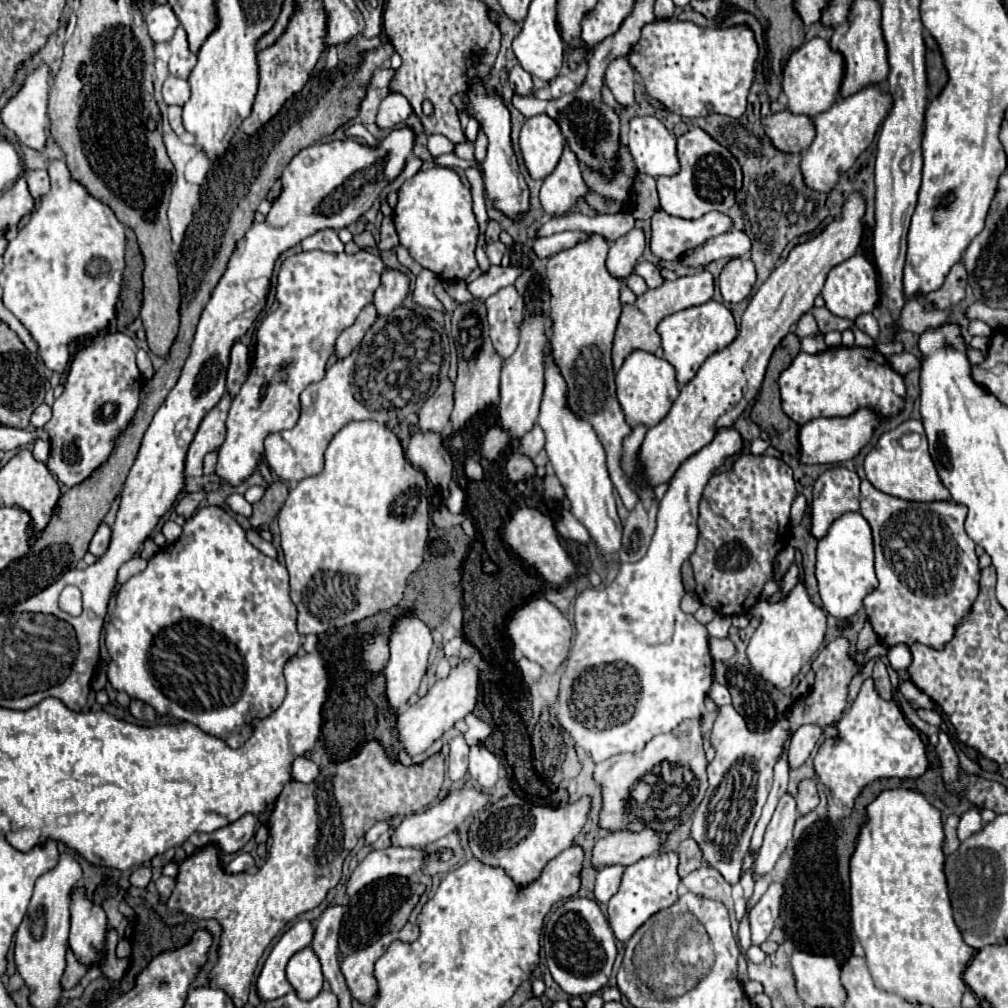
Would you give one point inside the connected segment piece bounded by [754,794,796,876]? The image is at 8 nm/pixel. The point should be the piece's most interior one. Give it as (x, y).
(779, 831)

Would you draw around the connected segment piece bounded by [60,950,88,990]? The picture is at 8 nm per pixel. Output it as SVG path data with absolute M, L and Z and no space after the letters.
M68 950L68 952L66 952L66 970L64 970L64 976L62 976L62 980L60 980L62 988L66 990L74 988L74 986L78 984L78 980L84 976L86 970L88 970L88 966L80 964L80 962L74 958L72 950Z

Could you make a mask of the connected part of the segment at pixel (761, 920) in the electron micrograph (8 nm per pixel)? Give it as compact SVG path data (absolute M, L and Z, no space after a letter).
M772 882L766 890L766 894L760 898L760 902L750 910L750 934L752 934L752 944L760 946L762 942L768 940L774 922L780 914L780 900L782 900L784 884L782 882Z

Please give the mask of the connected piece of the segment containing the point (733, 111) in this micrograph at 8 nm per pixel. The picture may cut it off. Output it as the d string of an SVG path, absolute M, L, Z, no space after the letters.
M656 20L642 28L642 38L628 58L642 76L646 92L670 112L688 118L714 112L740 118L754 82L758 44L754 32L744 24L732 28L700 28L694 22Z

